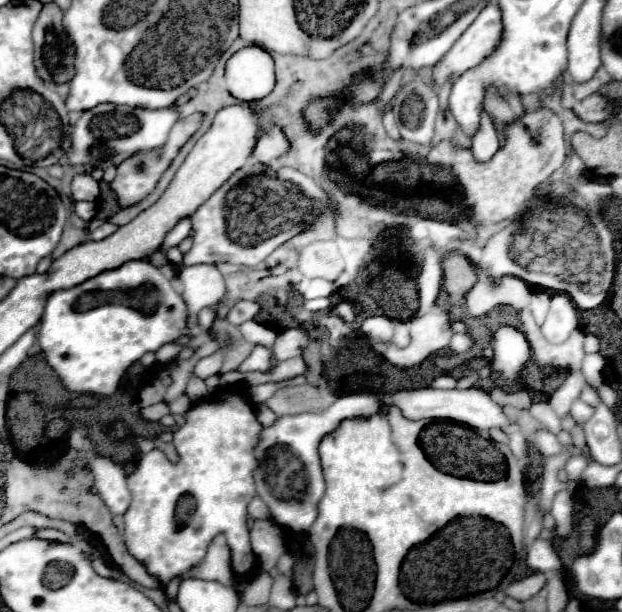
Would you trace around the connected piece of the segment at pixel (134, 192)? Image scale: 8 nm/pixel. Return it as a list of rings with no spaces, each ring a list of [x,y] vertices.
[[[190,115],[190,117],[186,117],[186,119],[180,119],[180,121],[172,127],[172,131],[170,131],[170,135],[168,135],[168,141],[164,143],[164,147],[152,149],[152,151],[136,151],[134,155],[130,155],[128,159],[124,159],[124,161],[118,165],[116,179],[110,183],[110,187],[112,187],[112,191],[118,195],[122,207],[136,205],[136,203],[140,203],[146,195],[150,195],[150,193],[154,191],[154,187],[156,187],[160,175],[168,169],[168,165],[170,165],[170,161],[176,157],[178,149],[180,149],[180,147],[186,143],[186,139],[198,129],[198,119],[200,119],[200,115]]]

